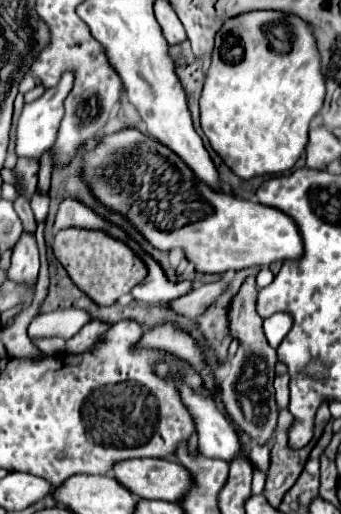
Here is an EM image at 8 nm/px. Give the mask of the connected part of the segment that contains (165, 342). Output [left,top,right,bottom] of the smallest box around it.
[141,324,203,368]

